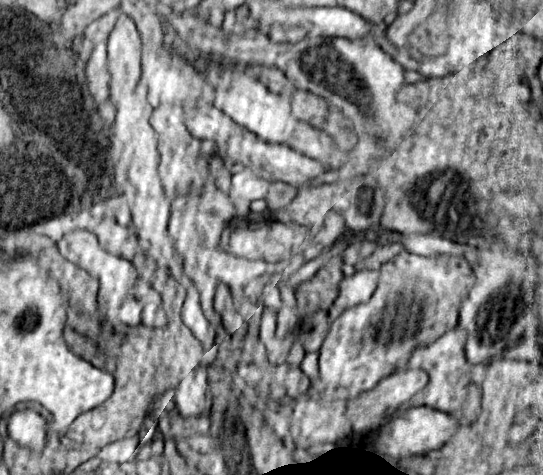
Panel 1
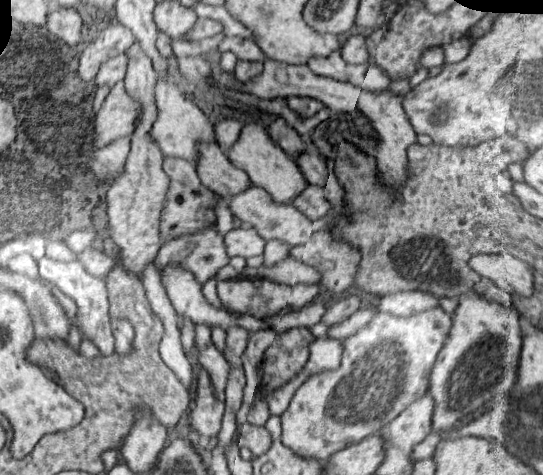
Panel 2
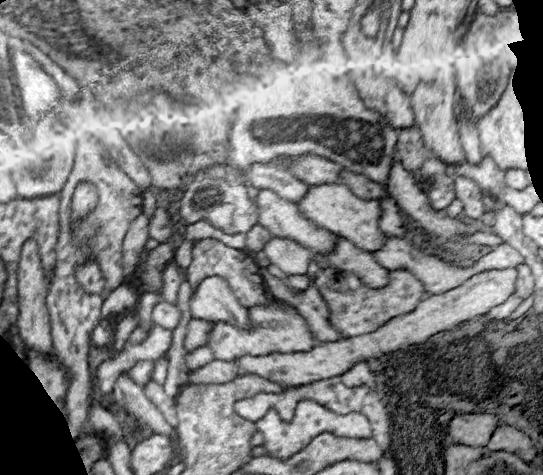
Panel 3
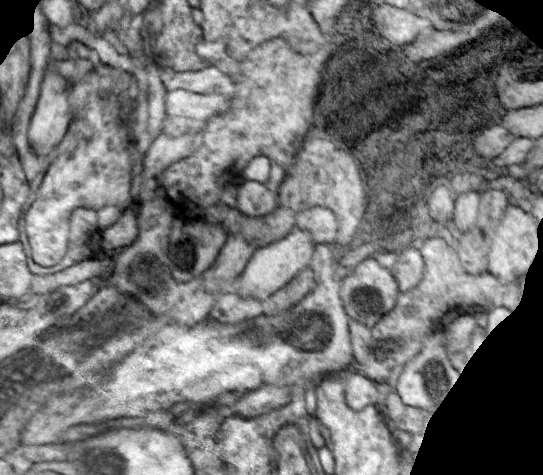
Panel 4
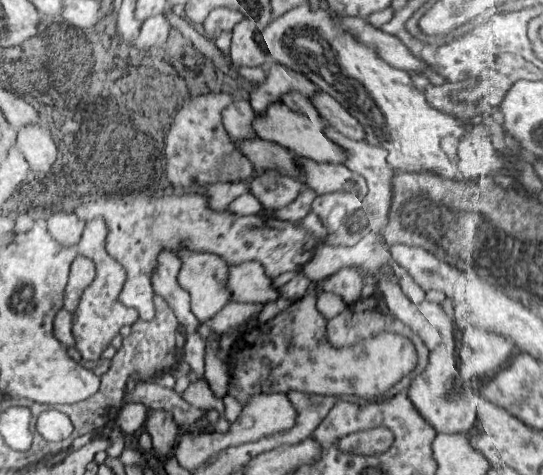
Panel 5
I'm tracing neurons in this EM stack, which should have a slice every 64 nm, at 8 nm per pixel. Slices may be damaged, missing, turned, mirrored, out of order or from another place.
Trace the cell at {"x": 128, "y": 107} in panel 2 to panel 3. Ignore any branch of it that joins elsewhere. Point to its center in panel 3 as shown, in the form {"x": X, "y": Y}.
{"x": 503, "y": 310}

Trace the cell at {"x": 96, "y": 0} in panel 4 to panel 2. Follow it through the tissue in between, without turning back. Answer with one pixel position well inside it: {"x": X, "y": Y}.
{"x": 140, "y": 450}

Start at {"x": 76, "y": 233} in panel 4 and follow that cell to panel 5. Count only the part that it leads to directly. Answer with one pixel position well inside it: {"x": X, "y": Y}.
{"x": 364, "y": 318}

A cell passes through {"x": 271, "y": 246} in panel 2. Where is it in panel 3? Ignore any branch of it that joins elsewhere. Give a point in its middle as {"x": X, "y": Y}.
{"x": 257, "y": 234}

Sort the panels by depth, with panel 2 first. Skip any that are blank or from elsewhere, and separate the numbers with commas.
2, 1, 3, 5, 4

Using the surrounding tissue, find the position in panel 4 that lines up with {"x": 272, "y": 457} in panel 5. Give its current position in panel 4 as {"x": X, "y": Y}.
{"x": 18, "y": 91}

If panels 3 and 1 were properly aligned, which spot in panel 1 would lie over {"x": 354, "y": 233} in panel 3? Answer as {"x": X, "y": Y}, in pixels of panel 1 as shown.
{"x": 246, "y": 116}

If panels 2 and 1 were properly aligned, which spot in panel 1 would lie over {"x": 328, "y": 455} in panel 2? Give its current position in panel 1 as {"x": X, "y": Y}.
{"x": 373, "y": 384}

